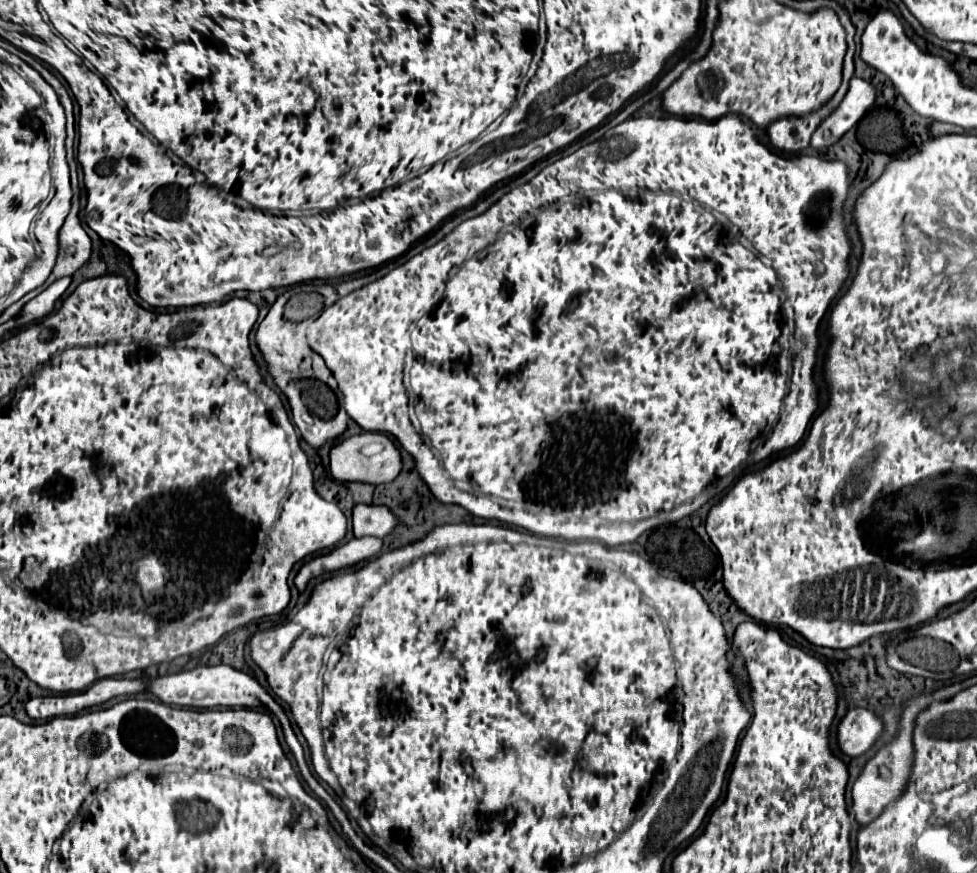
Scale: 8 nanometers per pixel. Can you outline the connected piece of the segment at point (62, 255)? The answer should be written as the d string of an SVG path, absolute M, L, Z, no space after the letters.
M79 206L71 208L71 214L67 216L61 232L59 232L59 256L57 256L57 264L51 272L51 276L45 280L43 286L35 288L29 296L35 298L37 294L41 294L45 288L49 288L55 280L63 278L63 276L73 276L75 270L79 270L91 256L91 240L85 234L85 230L81 228L79 222Z

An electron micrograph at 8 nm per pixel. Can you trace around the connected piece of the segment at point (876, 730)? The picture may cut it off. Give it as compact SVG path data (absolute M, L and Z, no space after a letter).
M865 708L849 710L837 724L837 746L843 754L855 758L867 752L881 734L881 720Z

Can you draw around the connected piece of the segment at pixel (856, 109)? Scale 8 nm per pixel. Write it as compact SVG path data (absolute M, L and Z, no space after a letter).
M853 76L841 104L817 126L815 134L811 136L811 146L825 148L825 146L835 144L873 108L873 104L875 104L873 84Z

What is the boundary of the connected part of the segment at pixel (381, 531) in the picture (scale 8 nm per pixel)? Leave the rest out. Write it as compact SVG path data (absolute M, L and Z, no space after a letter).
M357 504L353 508L353 534L355 538L375 536L385 538L395 526L395 516L385 506L375 504Z

